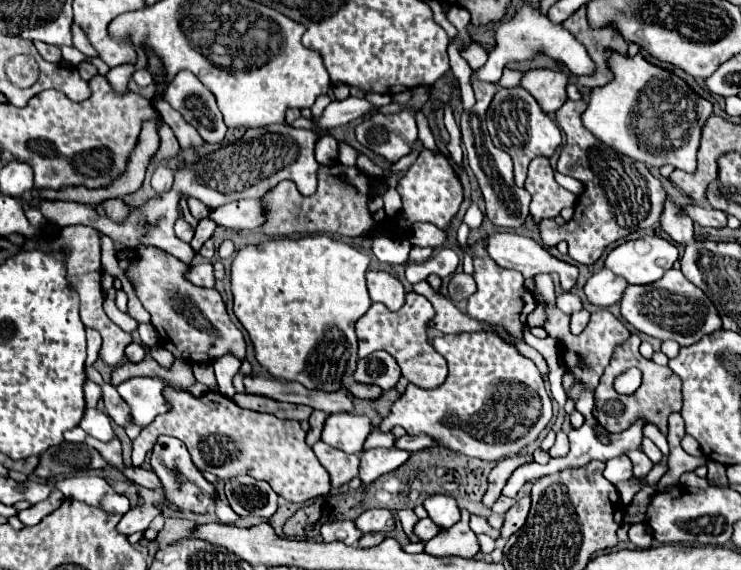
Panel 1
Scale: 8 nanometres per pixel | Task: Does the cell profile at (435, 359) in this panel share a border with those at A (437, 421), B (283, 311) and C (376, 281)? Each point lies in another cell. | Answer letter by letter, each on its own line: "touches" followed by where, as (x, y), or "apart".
A: touches (446, 366)
B: touches (355, 329)
C: touches (390, 309)

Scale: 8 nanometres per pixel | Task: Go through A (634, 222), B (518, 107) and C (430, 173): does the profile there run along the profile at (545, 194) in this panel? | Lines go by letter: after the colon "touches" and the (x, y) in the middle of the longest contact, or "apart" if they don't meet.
A: touches (546, 218)
B: touches (529, 164)
C: apart

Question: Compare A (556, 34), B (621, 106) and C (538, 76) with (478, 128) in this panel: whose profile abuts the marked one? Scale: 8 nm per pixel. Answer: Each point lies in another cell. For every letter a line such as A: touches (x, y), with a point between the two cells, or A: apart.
A: touches (485, 80)
B: apart
C: apart

